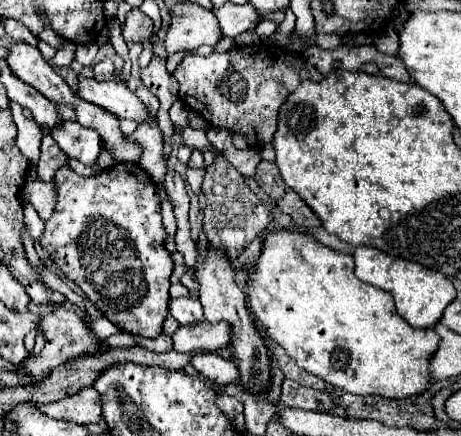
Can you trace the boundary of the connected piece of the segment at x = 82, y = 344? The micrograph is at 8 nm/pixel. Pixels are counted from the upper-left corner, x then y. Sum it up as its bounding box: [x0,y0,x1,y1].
[18,308,98,382]

